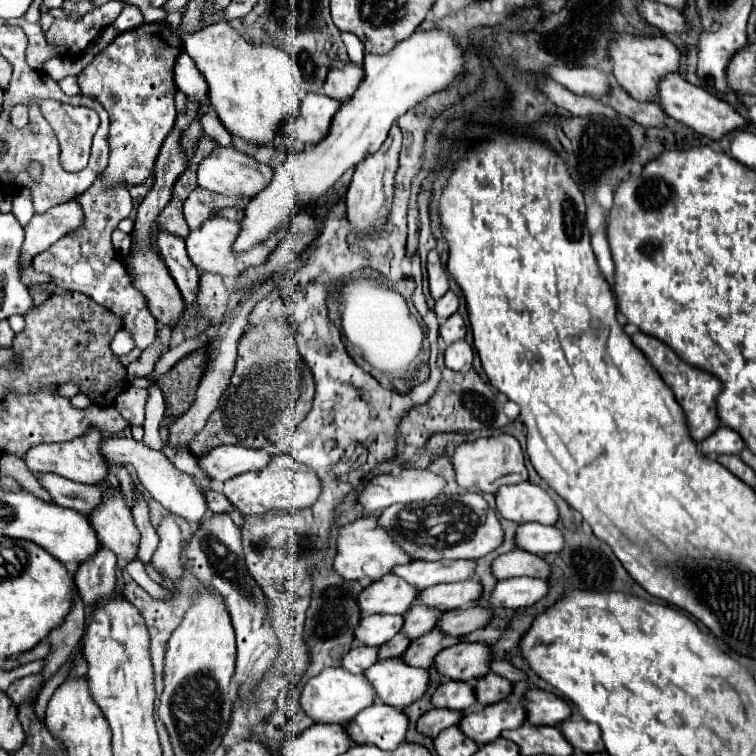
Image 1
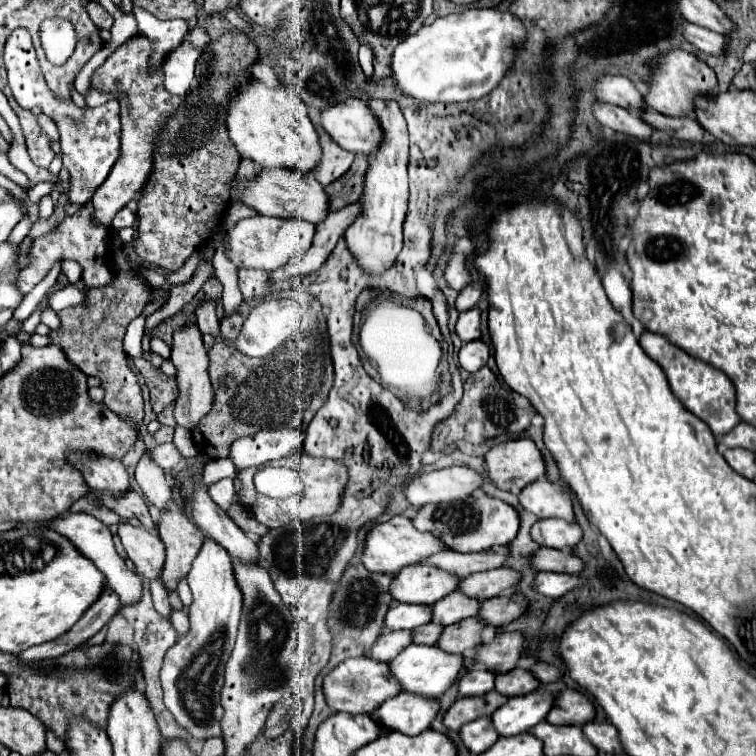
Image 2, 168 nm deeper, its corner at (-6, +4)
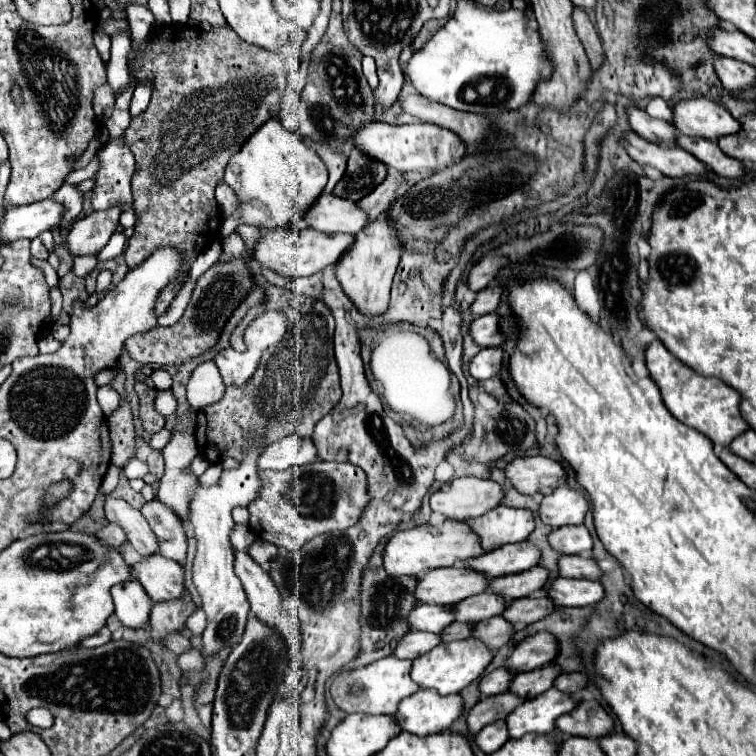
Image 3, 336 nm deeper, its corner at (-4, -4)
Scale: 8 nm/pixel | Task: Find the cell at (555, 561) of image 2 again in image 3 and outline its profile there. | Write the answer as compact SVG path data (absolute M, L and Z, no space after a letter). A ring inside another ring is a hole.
M561 555L559 573L561 577L575 577L575 579L599 579L603 575L595 559L581 555Z

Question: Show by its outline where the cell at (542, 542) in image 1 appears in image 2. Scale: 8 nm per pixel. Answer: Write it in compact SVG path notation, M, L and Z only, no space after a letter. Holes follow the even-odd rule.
M539 519L531 527L531 537L541 547L571 549L581 541L581 527L563 519Z

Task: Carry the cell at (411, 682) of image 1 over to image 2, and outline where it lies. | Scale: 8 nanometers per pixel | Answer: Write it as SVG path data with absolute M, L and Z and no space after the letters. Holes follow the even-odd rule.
M409 645L403 649L393 661L389 661L389 671L395 681L399 681L401 689L407 693L423 695L423 697L441 697L449 685L455 681L459 669L461 669L463 657L461 655L449 655L441 651L439 647L429 647L429 645Z

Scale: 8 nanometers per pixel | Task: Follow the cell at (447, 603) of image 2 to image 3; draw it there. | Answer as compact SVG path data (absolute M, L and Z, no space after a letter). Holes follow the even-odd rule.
M481 593L481 595L473 595L467 597L465 601L457 603L453 607L455 613L455 621L471 621L471 623L479 623L483 619L501 615L507 607L507 599L505 597L497 597L497 593Z

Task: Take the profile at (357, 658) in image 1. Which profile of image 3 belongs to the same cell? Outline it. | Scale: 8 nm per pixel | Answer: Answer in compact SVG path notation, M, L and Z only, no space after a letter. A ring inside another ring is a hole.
M409 631L397 645L395 657L399 659L417 659L429 649L441 645L441 635L439 633L421 633L421 631Z

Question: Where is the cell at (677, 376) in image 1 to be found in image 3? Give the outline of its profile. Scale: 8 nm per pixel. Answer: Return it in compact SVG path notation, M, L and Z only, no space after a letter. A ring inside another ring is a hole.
M655 339L647 347L647 369L651 379L657 383L663 403L671 411L671 415L681 423L685 423L687 427L701 431L713 443L727 447L737 435L749 429L749 425L739 413L741 395L719 379L697 375L691 367L687 367L675 355L671 355L659 339Z

